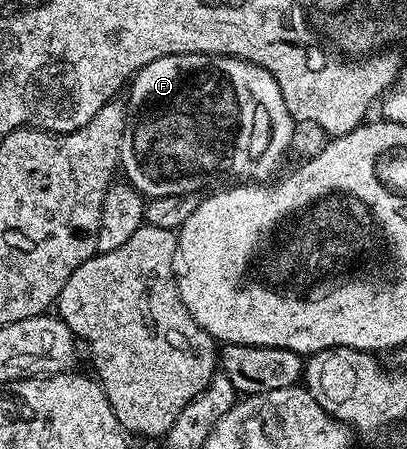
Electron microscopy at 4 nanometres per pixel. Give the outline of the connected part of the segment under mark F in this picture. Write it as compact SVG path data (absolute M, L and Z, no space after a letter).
M186 53L158 57L133 78L126 96L126 122L120 142L120 166L123 178L149 200L200 191L203 183L219 171L232 170L232 159L240 147L256 143L260 127L268 127L268 139L294 139L297 124L286 109L278 81L258 65L229 55Z

